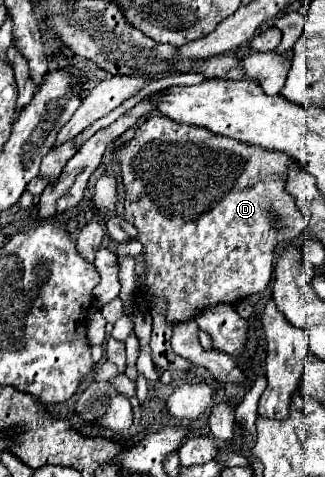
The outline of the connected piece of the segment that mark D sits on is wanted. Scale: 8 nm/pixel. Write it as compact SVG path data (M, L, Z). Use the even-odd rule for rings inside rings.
M150 116L142 124L138 124L134 138L128 144L122 144L118 150L118 162L122 164L122 180L126 186L126 220L138 228L138 240L144 244L144 254L136 256L136 274L146 272L146 282L142 288L136 288L136 304L150 306L158 296L168 298L168 314L170 322L184 322L198 316L208 304L236 304L244 298L262 292L272 276L272 260L278 246L286 242L294 242L308 226L308 218L296 212L294 198L286 192L286 172L292 162L290 154L282 154L280 150L262 150L262 146L250 146L248 142L238 142L234 138L210 134L210 130L202 130L196 126L178 126L170 122L166 116Z

